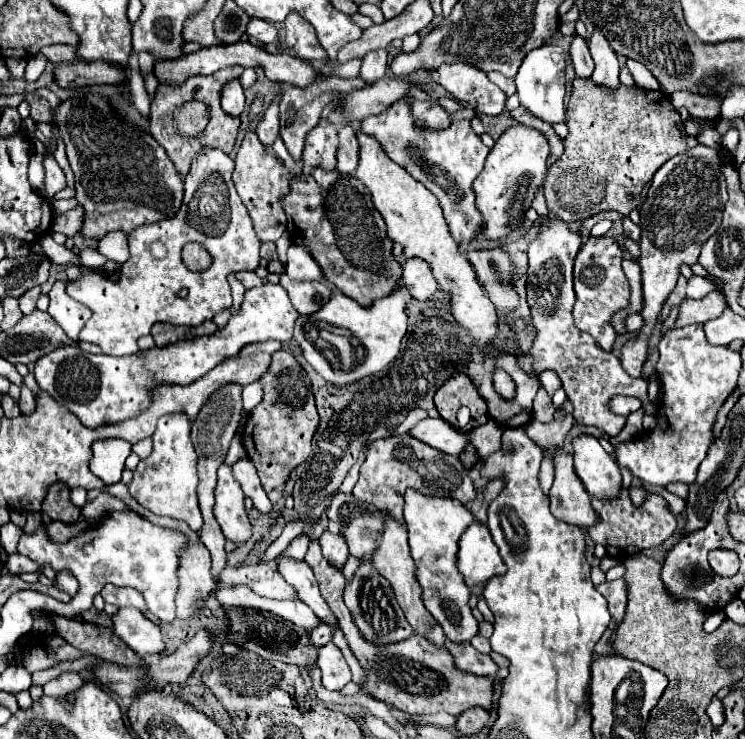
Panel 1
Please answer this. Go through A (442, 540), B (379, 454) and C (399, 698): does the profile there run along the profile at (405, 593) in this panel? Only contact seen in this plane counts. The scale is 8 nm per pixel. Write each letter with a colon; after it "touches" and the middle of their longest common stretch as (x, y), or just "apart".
A: touches (413, 559)
B: touches (396, 520)
C: touches (427, 640)

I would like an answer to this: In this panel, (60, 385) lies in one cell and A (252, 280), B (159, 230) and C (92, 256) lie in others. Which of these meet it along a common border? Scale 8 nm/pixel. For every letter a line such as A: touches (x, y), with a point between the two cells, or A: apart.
A: touches (254, 287)
B: touches (119, 356)
C: apart

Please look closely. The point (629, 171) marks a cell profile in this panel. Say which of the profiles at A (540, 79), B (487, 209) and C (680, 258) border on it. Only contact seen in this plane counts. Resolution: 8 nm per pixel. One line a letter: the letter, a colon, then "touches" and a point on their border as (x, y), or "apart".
A: touches (565, 114)
B: touches (545, 175)
C: touches (655, 173)

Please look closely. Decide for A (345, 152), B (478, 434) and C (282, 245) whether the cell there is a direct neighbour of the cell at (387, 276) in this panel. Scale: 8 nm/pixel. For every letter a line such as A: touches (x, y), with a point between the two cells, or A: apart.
A: touches (342, 173)
B: apart
C: touches (289, 236)

